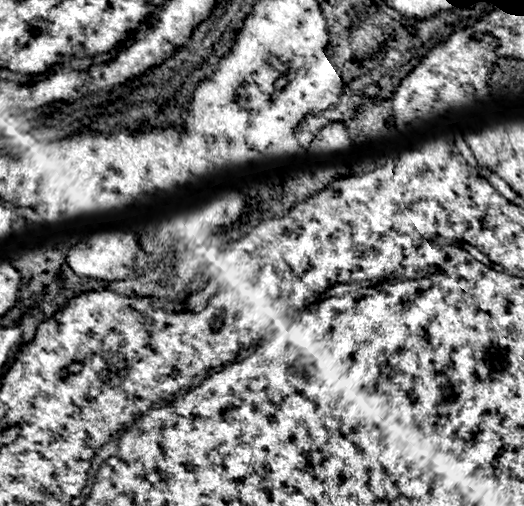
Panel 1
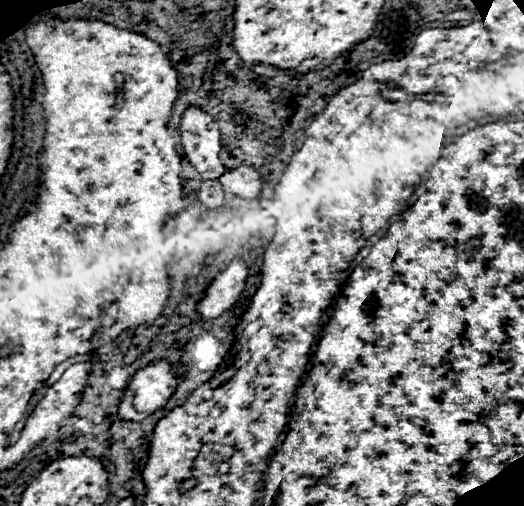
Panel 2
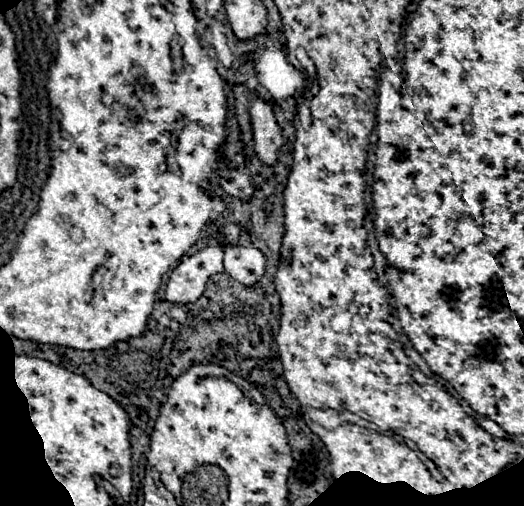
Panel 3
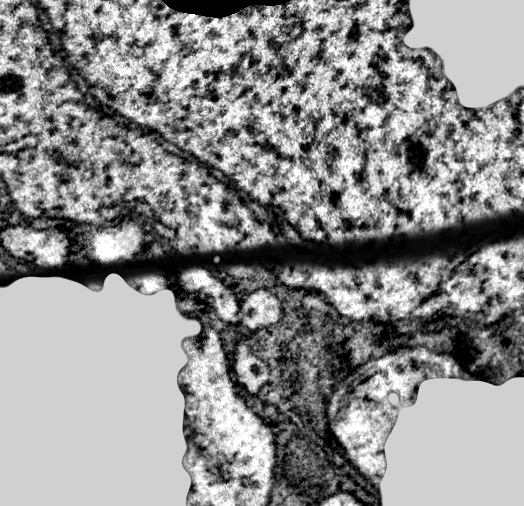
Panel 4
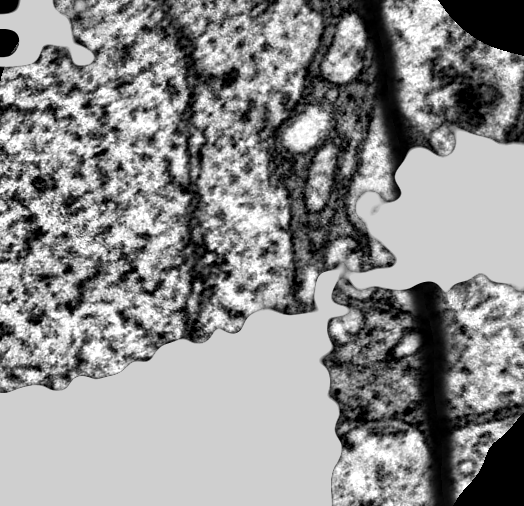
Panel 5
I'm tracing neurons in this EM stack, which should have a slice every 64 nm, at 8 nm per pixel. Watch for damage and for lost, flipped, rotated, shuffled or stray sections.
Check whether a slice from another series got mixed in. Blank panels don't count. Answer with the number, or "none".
none

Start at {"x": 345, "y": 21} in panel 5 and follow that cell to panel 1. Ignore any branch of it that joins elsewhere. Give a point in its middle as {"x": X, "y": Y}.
{"x": 103, "y": 253}

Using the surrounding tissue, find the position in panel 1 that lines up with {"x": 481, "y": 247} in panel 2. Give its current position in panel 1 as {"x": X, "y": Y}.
{"x": 405, "y": 385}

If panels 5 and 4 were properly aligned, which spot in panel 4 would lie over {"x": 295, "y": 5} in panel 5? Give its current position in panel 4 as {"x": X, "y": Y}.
{"x": 12, "y": 172}

